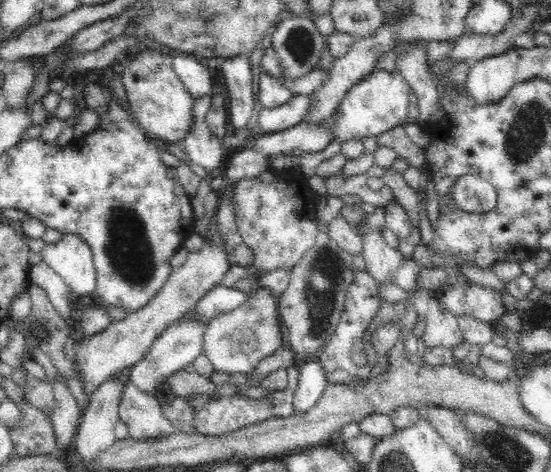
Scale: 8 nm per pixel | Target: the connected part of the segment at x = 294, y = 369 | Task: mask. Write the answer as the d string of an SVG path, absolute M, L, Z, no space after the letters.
M297 365L286 367L288 386L286 390L275 390L262 399L252 399L244 393L227 391L225 395L209 400L194 415L194 434L220 436L272 417L288 417L295 413L293 397L297 388L299 369Z

